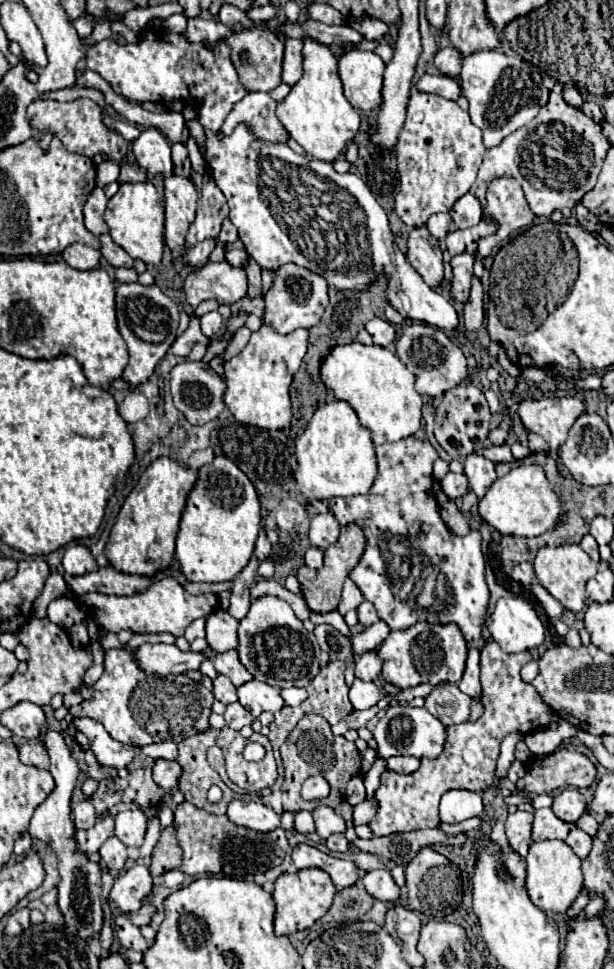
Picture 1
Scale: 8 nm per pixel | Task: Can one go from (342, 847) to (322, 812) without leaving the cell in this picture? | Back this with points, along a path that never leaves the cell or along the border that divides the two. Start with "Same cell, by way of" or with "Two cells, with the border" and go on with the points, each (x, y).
Two cells, with the border (324, 842), (331, 835), (333, 835), (333, 833), (345, 834)

